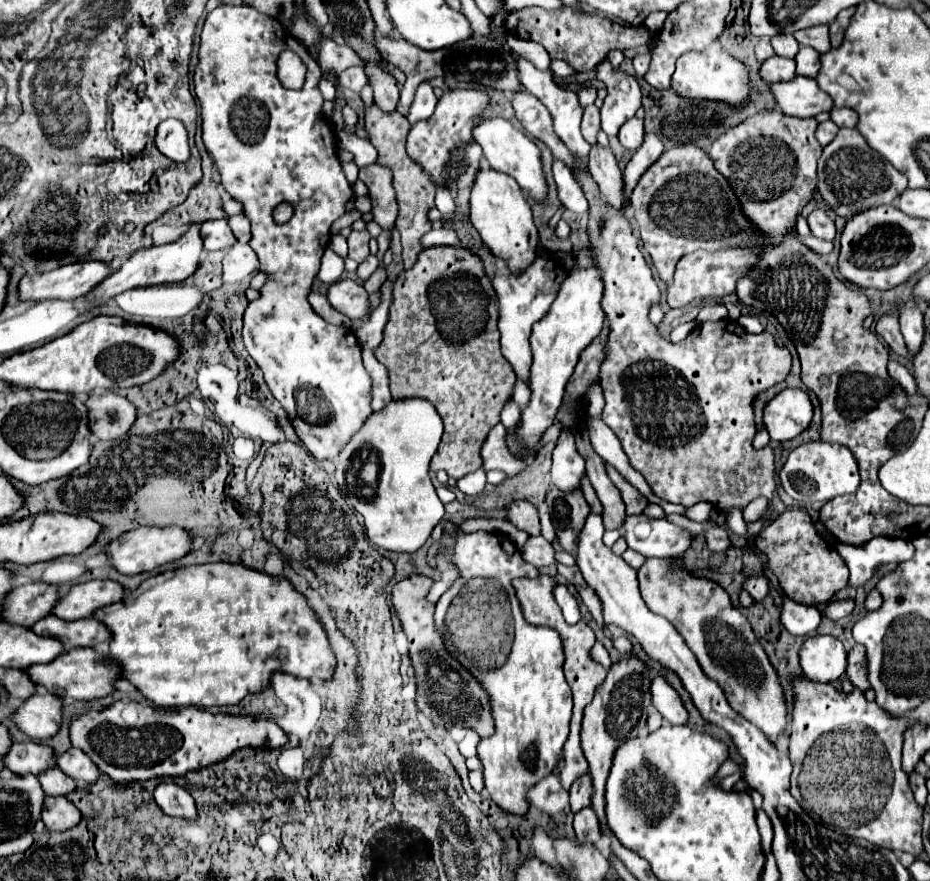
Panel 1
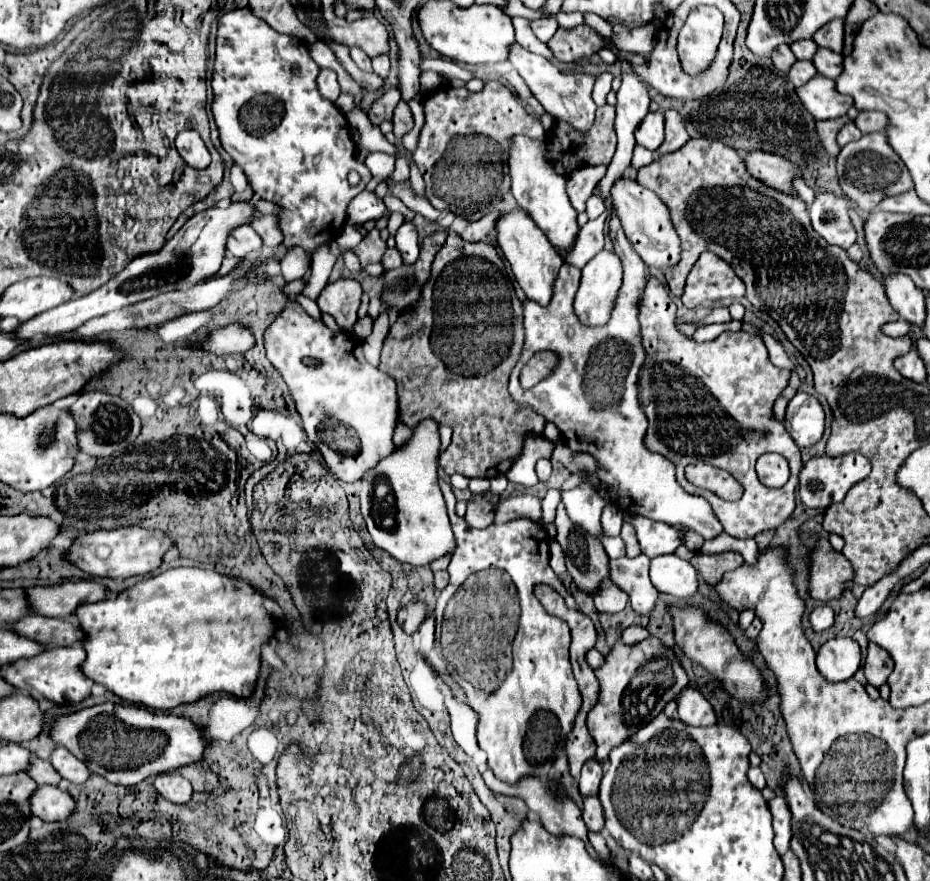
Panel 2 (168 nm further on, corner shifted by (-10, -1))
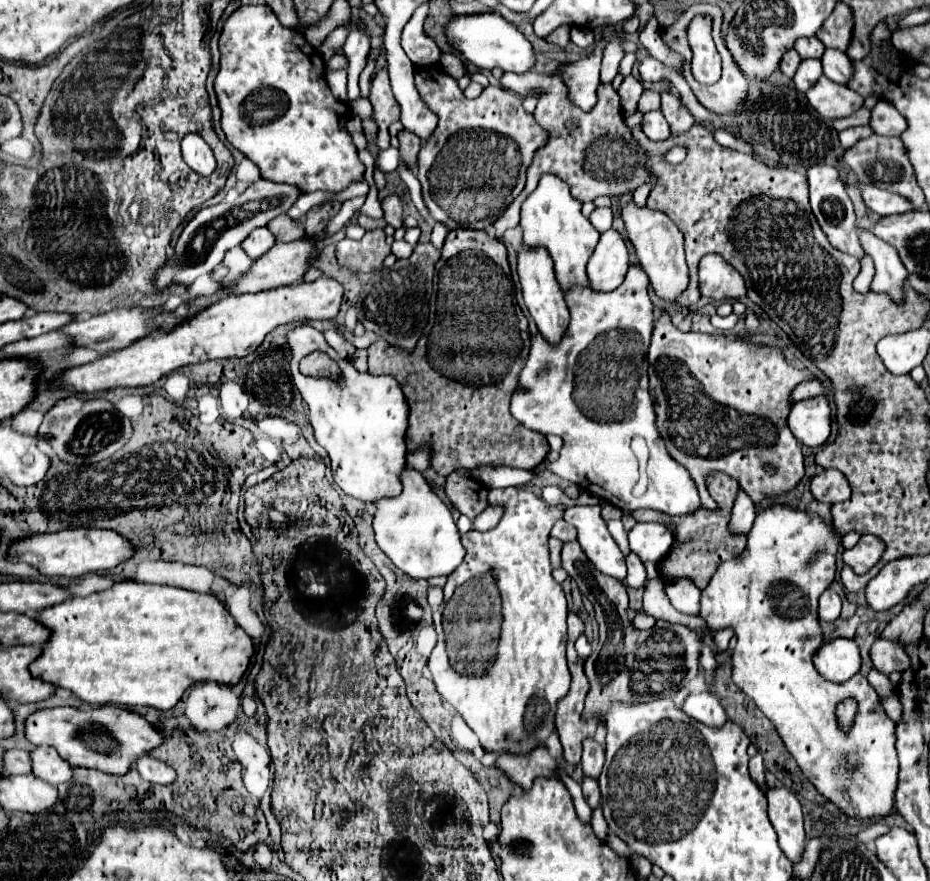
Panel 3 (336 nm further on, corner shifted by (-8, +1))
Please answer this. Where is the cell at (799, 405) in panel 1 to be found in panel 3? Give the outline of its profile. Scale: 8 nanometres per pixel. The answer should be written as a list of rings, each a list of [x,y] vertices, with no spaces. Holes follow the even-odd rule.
[[[817,396],[795,402],[789,414],[789,428],[803,446],[823,446],[831,434],[829,400],[825,396]]]

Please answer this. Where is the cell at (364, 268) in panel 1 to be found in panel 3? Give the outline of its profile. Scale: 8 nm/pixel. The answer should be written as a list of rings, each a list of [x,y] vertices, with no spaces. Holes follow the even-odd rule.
[[[401,240],[401,242],[393,242],[391,252],[393,252],[397,258],[409,258],[409,256],[413,254],[413,246],[407,244],[405,240]]]

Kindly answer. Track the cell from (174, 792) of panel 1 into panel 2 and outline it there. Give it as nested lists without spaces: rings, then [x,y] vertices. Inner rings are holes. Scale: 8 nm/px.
[[[173,772],[173,774],[161,774],[155,778],[153,782],[155,790],[167,798],[173,804],[187,804],[193,796],[193,788],[189,784],[189,780],[185,780],[181,774]]]

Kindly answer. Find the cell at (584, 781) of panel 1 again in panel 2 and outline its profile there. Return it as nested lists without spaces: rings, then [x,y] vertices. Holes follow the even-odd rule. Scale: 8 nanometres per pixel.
[[[591,758],[583,764],[583,770],[581,770],[581,776],[579,776],[579,792],[583,798],[589,798],[589,796],[597,796],[599,794],[599,784],[601,784],[601,778],[603,778],[603,768],[601,764]]]

